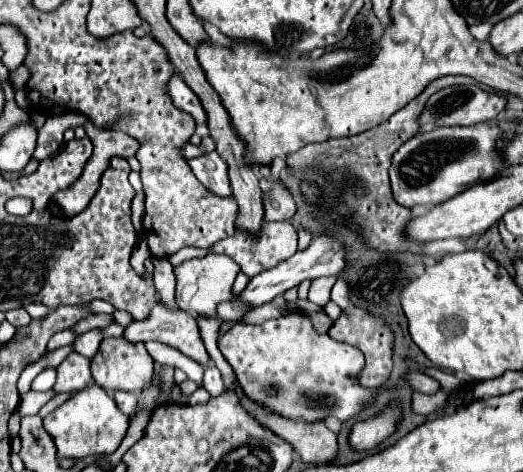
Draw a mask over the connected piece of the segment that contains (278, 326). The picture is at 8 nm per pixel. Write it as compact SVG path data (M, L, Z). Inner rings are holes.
M290 312L286 316L266 320L262 324L236 324L219 338L218 348L234 368L236 378L248 398L262 402L276 414L282 414L292 420L302 418L306 422L316 422L328 416L348 420L350 416L360 412L368 398L374 394L374 390L362 388L358 384L358 370L362 370L364 366L362 352L350 344L332 340L328 334L318 334L312 328L310 320L300 312Z

